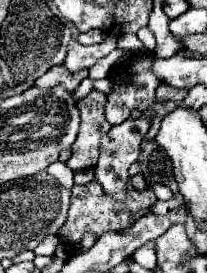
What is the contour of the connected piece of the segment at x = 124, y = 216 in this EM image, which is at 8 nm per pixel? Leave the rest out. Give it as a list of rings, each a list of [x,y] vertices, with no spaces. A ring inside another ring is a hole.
[[[96,180],[84,184],[84,186],[74,186],[72,188],[72,204],[70,204],[68,220],[58,232],[58,236],[60,236],[62,244],[66,246],[66,250],[70,252],[70,256],[80,254],[80,242],[82,242],[86,232],[92,232],[94,236],[100,236],[104,232],[122,232],[122,230],[130,228],[138,218],[148,216],[150,208],[158,202],[158,198],[150,190],[150,186],[146,186],[146,190],[140,192],[132,184],[128,184],[126,190],[128,190],[126,198],[122,202],[118,202],[118,200],[110,198]]]

